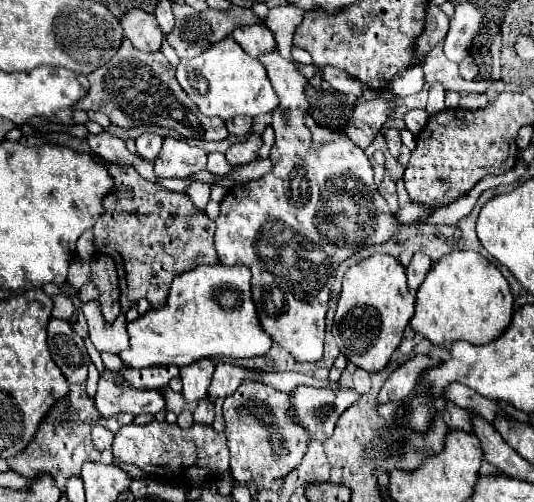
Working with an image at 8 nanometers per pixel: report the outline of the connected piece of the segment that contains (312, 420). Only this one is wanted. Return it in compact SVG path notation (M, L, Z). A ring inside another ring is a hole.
M297 386L291 392L291 410L297 416L299 424L307 430L309 436L315 436L319 432L323 432L325 436L333 434L335 422L337 418L355 402L359 400L359 394L355 390L349 388L341 388L341 390L331 390L331 388L315 388L315 386Z

